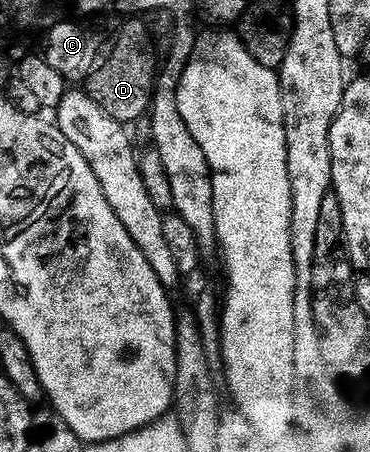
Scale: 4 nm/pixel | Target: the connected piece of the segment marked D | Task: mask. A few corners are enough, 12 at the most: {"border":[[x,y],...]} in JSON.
{"border":[[143,21],[118,26],[85,88],[113,119],[151,108],[157,56]]}

